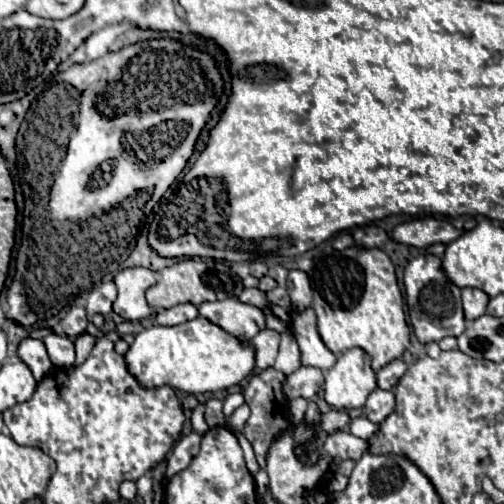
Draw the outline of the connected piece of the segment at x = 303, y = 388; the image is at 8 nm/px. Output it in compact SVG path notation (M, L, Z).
M300 366L296 372L286 376L284 382L284 394L288 400L294 398L306 398L310 400L324 384L324 374L318 368Z

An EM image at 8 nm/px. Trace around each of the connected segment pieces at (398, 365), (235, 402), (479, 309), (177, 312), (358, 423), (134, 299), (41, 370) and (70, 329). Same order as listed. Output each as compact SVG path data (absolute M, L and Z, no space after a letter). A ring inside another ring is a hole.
M396 358L396 360L388 362L388 364L376 374L378 388L382 388L382 390L392 390L392 388L398 384L398 380L402 378L404 372L406 372L406 364L404 364L404 360Z
M236 392L236 394L228 394L223 403L223 413L226 414L226 418L230 418L230 414L240 407L240 404L244 404L244 396L242 396L240 392Z
M462 288L462 304L464 304L464 314L466 320L476 320L486 312L490 296L478 288Z
M176 304L174 308L158 310L156 322L162 324L162 326L176 326L176 324L182 324L186 320L194 320L196 316L198 316L196 306L192 306L192 304Z
M364 416L354 418L354 420L352 420L352 424L350 424L350 432L352 432L354 436L362 438L362 440L370 438L376 430L378 430L378 426L374 426L374 424L372 424L368 418L364 418Z
M126 268L114 276L118 286L118 298L114 302L114 312L124 320L144 320L150 316L150 306L146 304L146 290L156 284L156 276L148 268Z
M34 338L22 340L18 348L18 356L28 364L36 380L42 380L42 376L46 376L54 368L42 340L34 340Z
M72 306L68 310L68 314L64 316L64 320L60 322L62 330L70 336L70 338L76 338L80 334L86 332L88 328L88 318L86 318L86 310L82 306Z

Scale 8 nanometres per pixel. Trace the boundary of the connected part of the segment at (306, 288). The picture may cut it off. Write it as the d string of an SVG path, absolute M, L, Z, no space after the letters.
M290 270L286 286L288 286L290 300L292 300L292 308L296 312L302 312L302 310L310 308L310 304L312 304L312 288L310 288L306 272Z

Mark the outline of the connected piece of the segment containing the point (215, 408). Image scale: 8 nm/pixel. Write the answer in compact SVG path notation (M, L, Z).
M212 398L206 402L206 412L204 412L204 418L206 418L206 424L210 428L216 428L216 426L224 426L226 424L226 418L222 414L222 402Z

